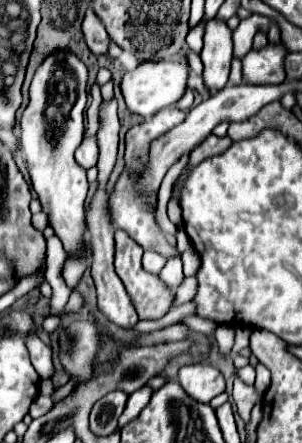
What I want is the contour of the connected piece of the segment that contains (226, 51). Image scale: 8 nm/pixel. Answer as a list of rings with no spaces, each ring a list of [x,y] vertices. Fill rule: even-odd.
[[[211,19],[205,25],[205,35],[203,35],[203,51],[201,59],[205,65],[203,71],[203,81],[211,89],[211,93],[223,89],[227,85],[227,75],[233,59],[233,39],[231,39],[231,29],[225,19]]]

